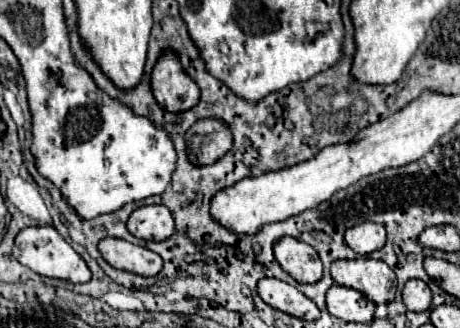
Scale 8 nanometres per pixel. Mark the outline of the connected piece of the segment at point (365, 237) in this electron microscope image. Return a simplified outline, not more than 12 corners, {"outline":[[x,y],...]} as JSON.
{"outline":[[363,222],[345,232],[345,244],[361,256],[385,246],[385,228]]}

